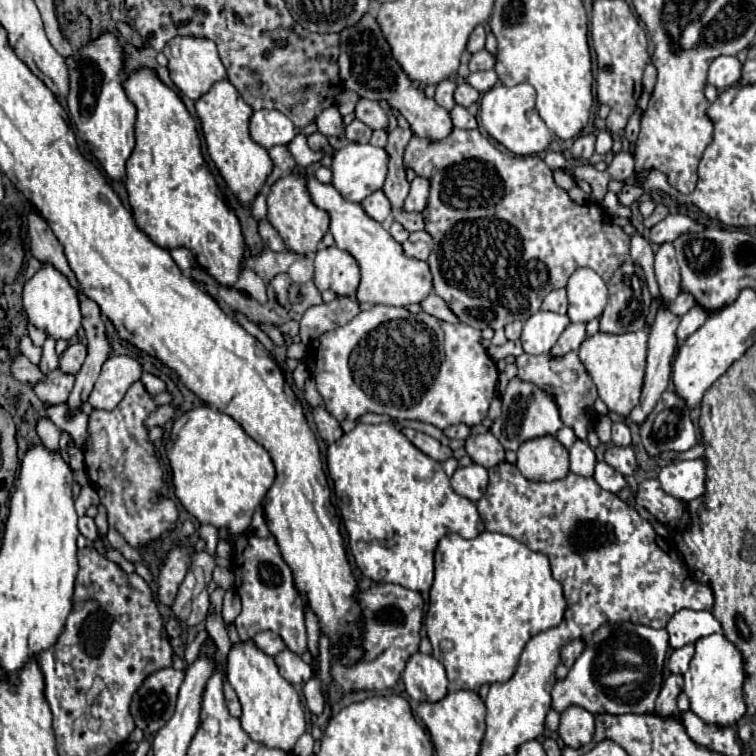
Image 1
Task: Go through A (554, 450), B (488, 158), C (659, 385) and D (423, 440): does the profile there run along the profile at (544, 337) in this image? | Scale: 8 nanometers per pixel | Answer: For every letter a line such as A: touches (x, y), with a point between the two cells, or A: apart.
A: apart
B: touches (531, 315)
C: apart
D: apart

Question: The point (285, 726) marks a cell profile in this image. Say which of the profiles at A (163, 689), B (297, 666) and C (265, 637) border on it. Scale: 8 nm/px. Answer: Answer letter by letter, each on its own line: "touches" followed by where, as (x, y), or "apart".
A: apart
B: touches (282, 676)
C: touches (261, 650)

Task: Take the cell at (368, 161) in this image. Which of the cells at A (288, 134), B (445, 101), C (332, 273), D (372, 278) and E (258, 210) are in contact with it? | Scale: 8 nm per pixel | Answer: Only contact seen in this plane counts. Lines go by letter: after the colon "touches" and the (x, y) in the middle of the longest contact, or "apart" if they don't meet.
A: apart
B: apart
C: apart
D: touches (343, 195)
E: apart

